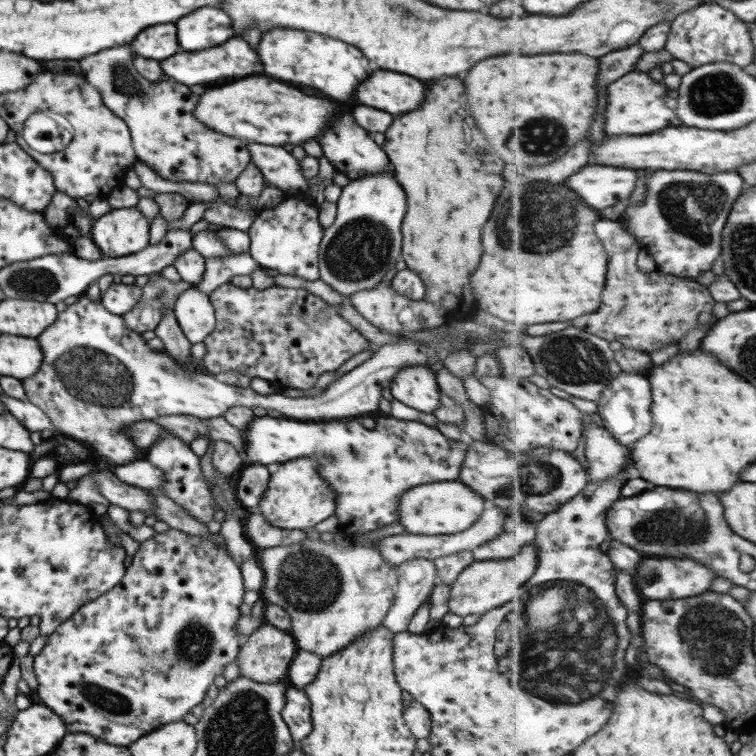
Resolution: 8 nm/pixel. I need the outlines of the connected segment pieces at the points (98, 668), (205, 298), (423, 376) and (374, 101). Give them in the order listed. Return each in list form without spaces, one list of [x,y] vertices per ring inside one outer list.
[[[168,529],[156,533],[152,538],[140,543],[118,585],[81,606],[46,638],[46,646],[34,657],[34,673],[38,678],[38,689],[35,691],[42,704],[64,720],[68,733],[91,734],[93,737],[103,739],[104,742],[128,747],[132,742],[159,729],[162,725],[182,721],[194,706],[198,706],[204,700],[206,691],[216,677],[223,675],[228,664],[237,661],[242,638],[236,631],[236,622],[241,616],[240,605],[243,603],[242,596],[245,590],[241,567],[232,560],[226,547],[216,544],[212,539],[192,536],[181,530]]]
[[[196,286],[184,290],[178,296],[173,312],[191,344],[203,342],[215,329],[215,308],[209,300],[209,295],[201,292]]]
[[[428,365],[400,368],[390,389],[397,401],[420,412],[434,413],[441,404],[436,373]]]
[[[376,70],[354,92],[358,102],[388,110],[388,114],[406,114],[418,110],[426,98],[426,84],[392,70]]]

